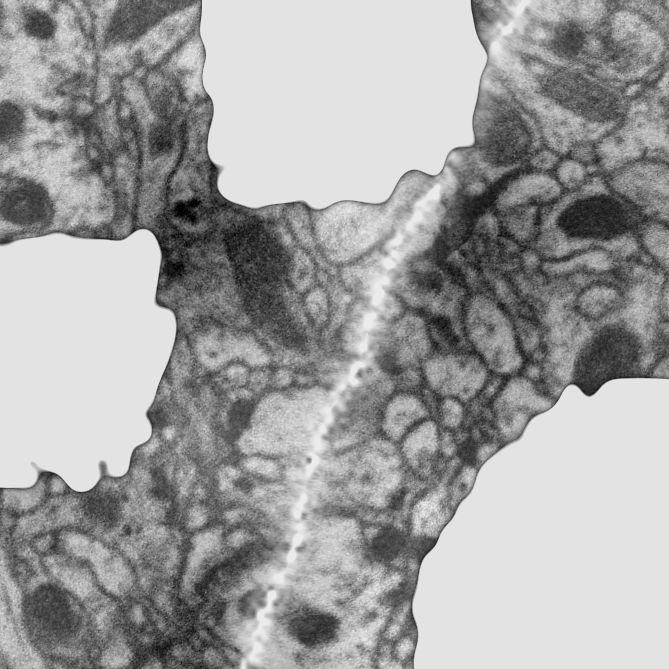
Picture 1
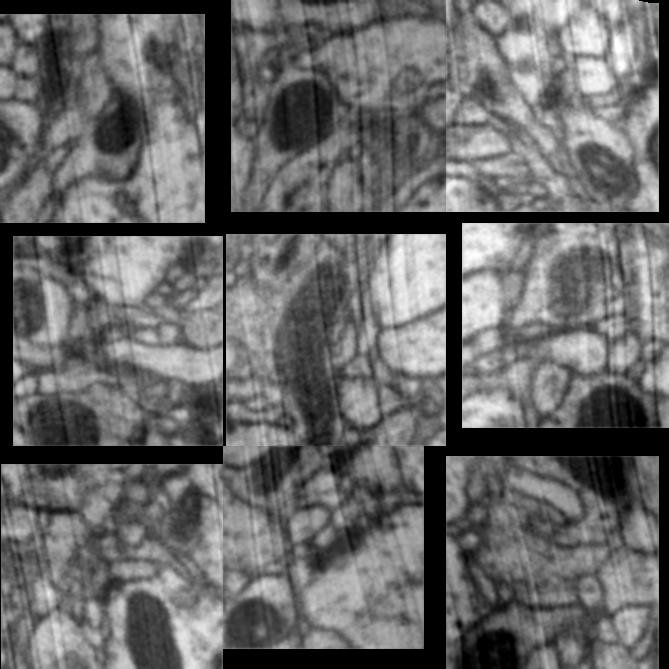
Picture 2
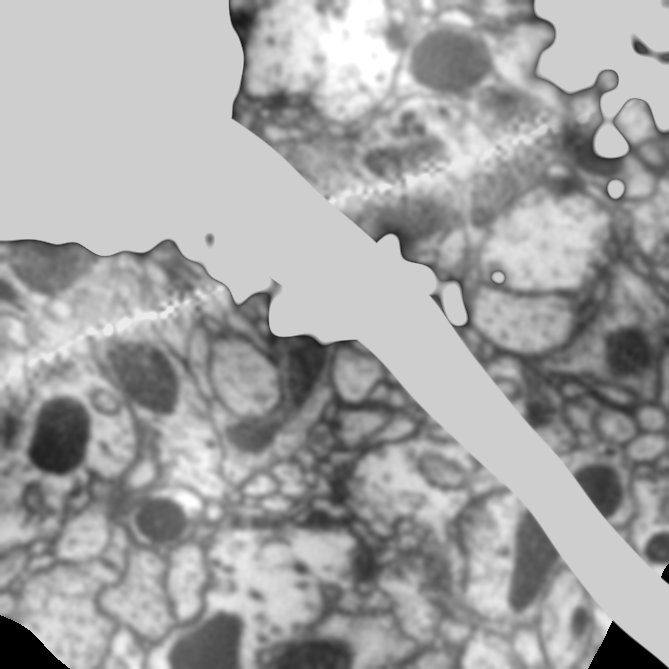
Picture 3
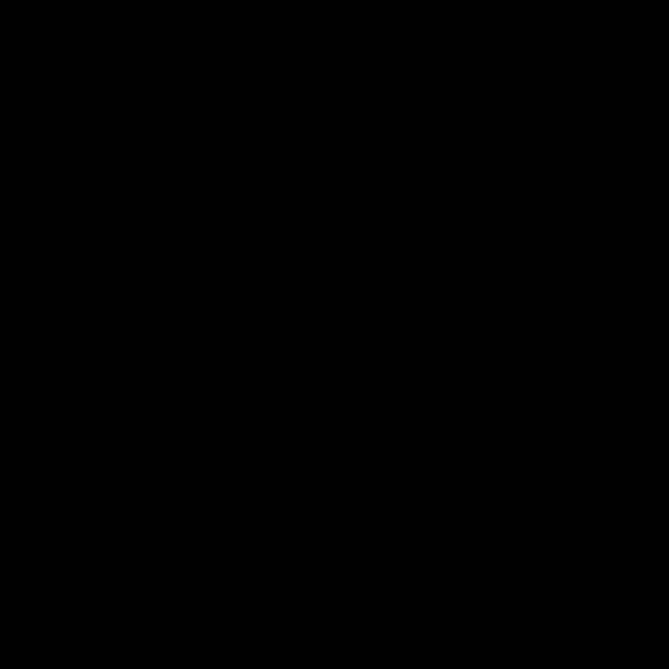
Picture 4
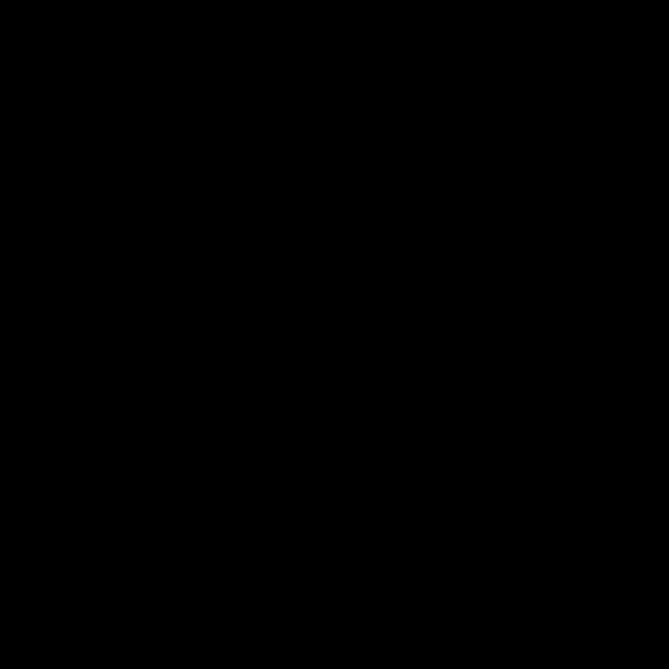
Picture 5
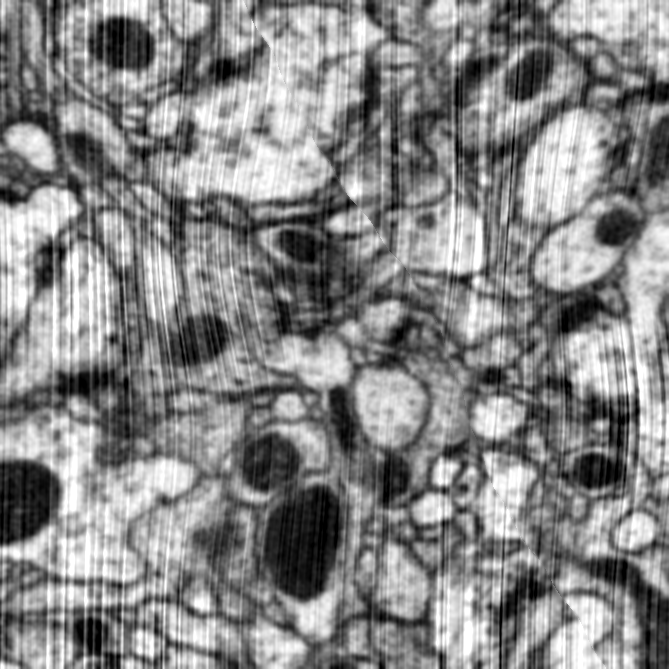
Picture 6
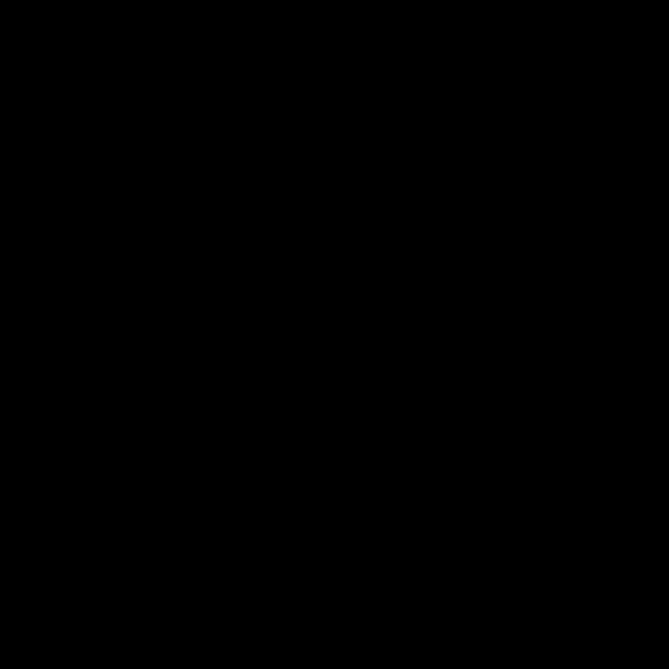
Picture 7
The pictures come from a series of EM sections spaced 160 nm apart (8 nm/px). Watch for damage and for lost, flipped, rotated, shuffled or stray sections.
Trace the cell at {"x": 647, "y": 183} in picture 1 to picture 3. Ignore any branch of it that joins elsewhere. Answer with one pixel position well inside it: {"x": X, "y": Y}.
{"x": 564, "y": 620}

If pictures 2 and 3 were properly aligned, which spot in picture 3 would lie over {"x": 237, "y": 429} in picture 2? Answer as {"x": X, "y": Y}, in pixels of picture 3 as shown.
{"x": 221, "y": 327}

